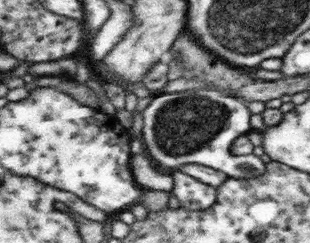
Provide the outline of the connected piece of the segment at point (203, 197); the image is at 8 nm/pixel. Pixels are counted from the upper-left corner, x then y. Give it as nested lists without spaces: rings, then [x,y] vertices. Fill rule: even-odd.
[[[180,171],[173,172],[171,178],[173,179],[173,185],[170,191],[174,194],[180,208],[196,211],[213,206],[214,188],[212,186],[200,184],[202,181]]]

